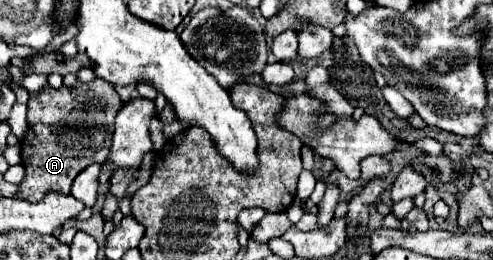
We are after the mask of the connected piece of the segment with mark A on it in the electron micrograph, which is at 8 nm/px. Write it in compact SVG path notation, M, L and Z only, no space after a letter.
M96 78L88 84L76 84L72 88L62 86L60 90L54 90L46 86L38 96L34 96L28 102L28 130L22 140L22 166L26 168L26 178L20 184L20 196L30 202L44 200L50 192L70 194L70 186L80 170L84 170L90 164L102 164L108 156L110 142L112 142L112 126L118 110L122 108L122 100L116 94L114 86Z

